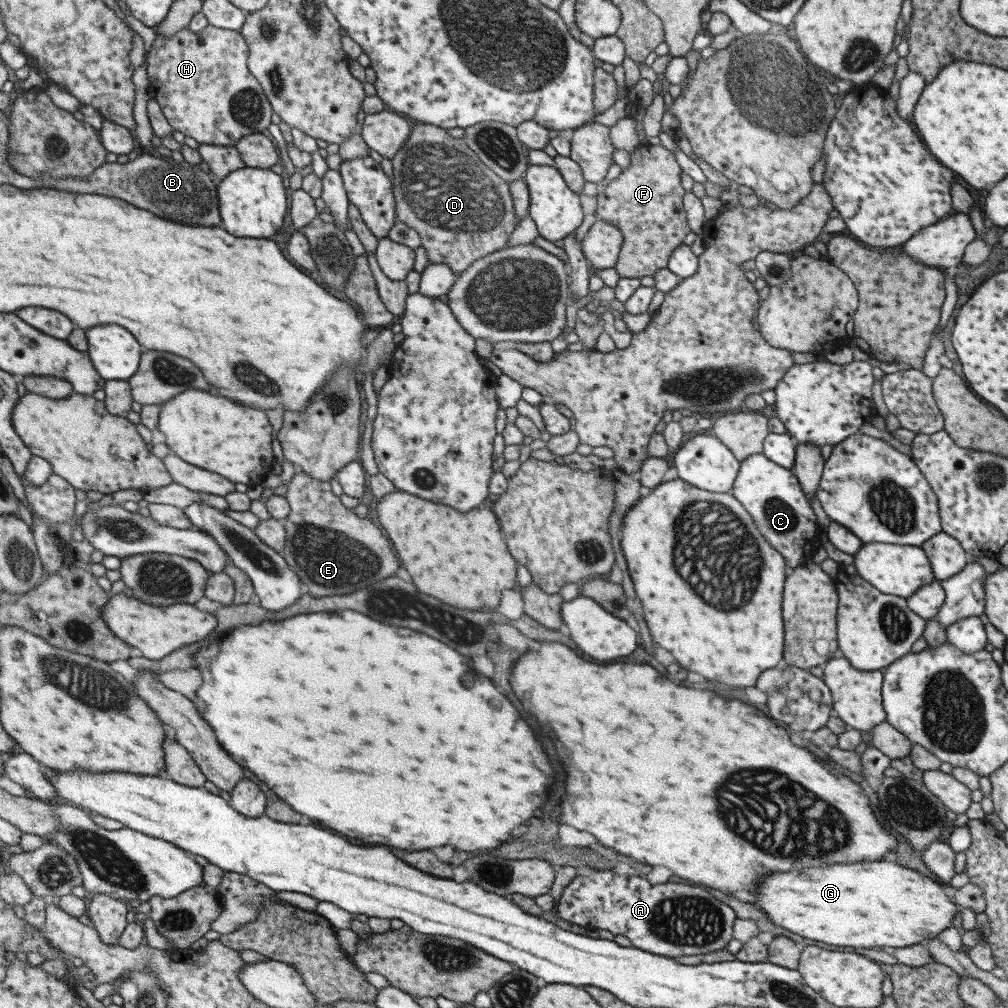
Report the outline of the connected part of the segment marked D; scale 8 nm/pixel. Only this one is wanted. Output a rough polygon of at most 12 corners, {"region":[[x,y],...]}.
{"region":[[412,126],[395,218],[459,274],[507,248],[508,186],[463,139]]}

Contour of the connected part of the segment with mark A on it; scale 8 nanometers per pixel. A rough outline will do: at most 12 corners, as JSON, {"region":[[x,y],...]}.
{"region":[[591,869],[556,912],[676,957],[725,948],[734,910],[675,882]]}

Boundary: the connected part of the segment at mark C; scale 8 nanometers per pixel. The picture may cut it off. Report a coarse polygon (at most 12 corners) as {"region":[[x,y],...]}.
{"region":[[762,452],[729,494],[787,571],[821,546],[795,473]]}

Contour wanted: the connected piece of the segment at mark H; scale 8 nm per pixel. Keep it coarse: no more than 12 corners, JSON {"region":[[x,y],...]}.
{"region":[[239,31],[157,34],[149,95],[171,128],[233,147],[271,124]]}

